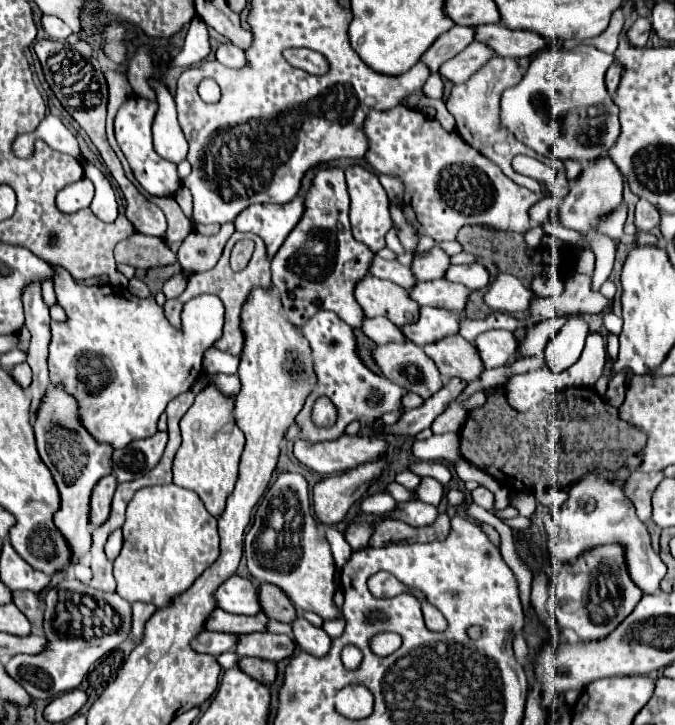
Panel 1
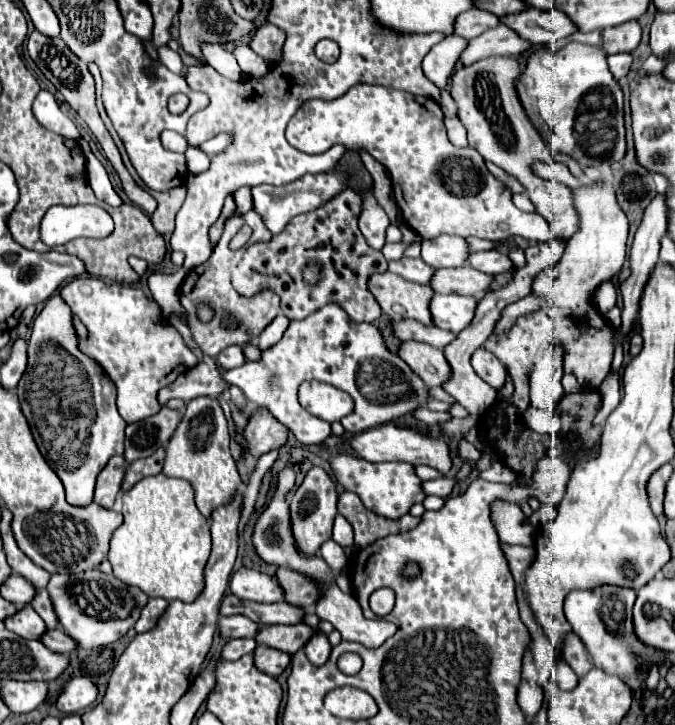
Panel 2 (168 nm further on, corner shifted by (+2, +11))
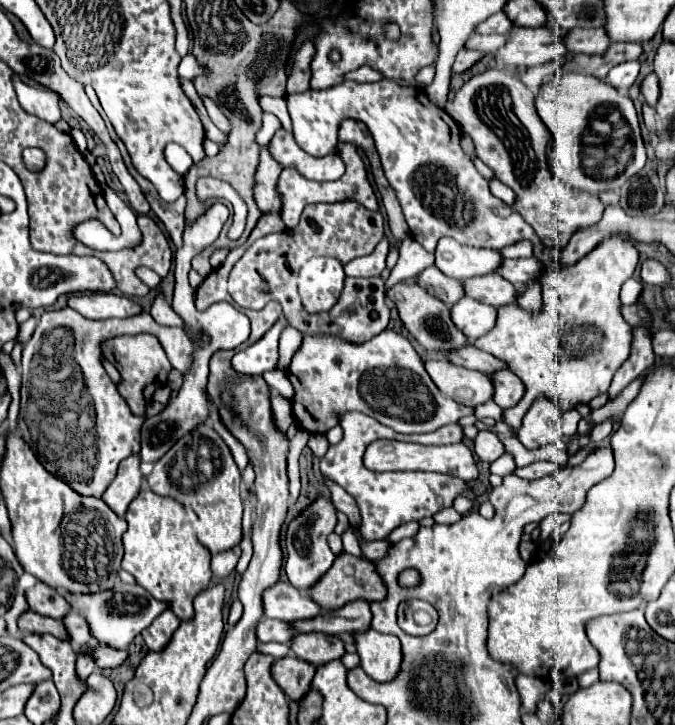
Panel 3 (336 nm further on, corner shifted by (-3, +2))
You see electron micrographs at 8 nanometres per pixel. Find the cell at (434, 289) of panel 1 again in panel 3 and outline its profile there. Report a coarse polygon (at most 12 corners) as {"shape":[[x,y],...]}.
{"shape":[[497,273],[463,281],[467,297],[503,307],[513,303],[515,285]]}

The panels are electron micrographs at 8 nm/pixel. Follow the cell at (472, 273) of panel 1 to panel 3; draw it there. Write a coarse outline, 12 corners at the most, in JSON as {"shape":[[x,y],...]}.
{"shape":[[535,257],[505,259],[495,273],[517,285],[541,275]]}

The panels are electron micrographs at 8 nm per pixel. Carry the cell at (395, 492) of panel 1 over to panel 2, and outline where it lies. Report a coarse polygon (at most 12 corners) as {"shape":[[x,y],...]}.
{"shape":[[450,478],[424,482],[426,494],[448,498],[454,480]]}

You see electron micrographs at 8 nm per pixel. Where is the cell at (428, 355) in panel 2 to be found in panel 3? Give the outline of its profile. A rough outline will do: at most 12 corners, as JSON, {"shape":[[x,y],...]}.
{"shape":[[437,357],[425,369],[437,389],[461,405],[493,397],[491,379]]}

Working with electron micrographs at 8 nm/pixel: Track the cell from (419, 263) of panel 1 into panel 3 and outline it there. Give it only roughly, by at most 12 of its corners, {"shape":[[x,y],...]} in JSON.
{"shape":[[443,237],[435,267],[457,281],[487,275],[503,257]]}

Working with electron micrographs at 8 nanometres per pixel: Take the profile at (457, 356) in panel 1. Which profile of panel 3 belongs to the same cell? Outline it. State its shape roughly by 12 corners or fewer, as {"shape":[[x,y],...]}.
{"shape":[[499,369],[489,375],[501,409],[517,405],[523,385],[511,371]]}

